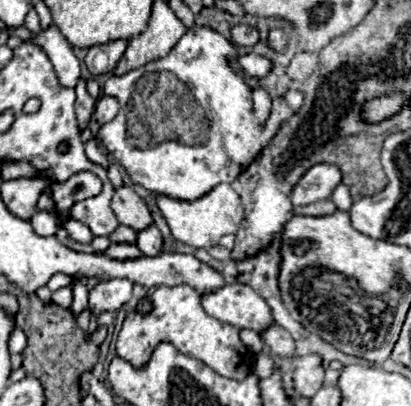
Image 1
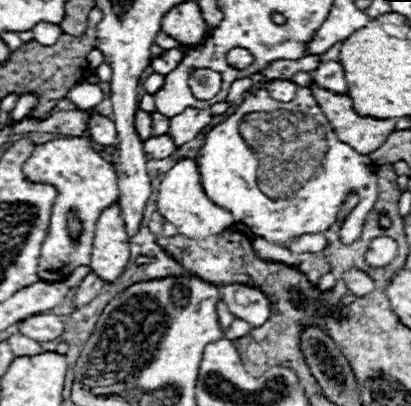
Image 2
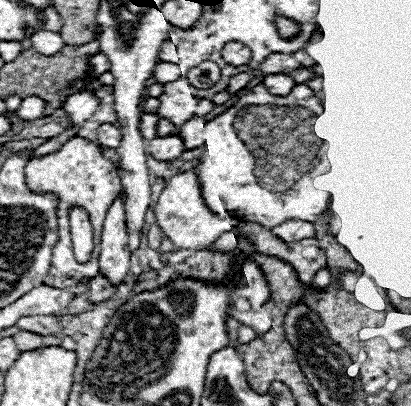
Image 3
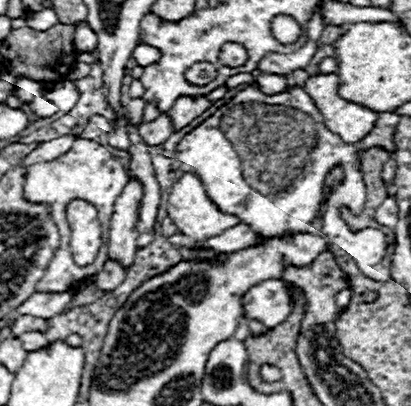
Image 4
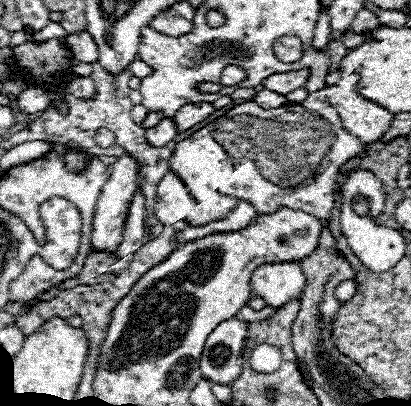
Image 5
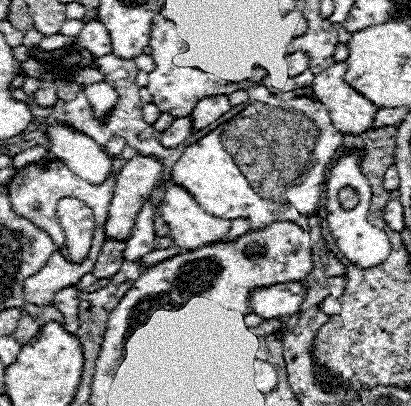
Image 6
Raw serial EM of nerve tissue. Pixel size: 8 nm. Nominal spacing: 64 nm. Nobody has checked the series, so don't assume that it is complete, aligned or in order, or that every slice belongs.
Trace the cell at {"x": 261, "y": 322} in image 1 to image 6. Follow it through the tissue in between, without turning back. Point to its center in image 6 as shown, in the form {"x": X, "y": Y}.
{"x": 135, "y": 182}

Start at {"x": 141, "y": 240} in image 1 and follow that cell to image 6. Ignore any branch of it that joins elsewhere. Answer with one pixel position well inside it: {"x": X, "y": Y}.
{"x": 183, "y": 126}

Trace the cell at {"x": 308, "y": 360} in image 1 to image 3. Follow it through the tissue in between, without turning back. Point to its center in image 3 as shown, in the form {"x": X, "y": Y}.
{"x": 42, "y": 325}

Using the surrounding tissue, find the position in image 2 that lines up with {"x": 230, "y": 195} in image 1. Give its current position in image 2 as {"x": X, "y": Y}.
{"x": 219, "y": 226}

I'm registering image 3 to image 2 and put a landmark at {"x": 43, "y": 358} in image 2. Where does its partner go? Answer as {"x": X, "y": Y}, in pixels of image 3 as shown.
{"x": 47, "y": 359}

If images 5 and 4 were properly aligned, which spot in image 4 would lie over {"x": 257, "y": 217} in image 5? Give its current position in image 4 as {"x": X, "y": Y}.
{"x": 258, "y": 236}

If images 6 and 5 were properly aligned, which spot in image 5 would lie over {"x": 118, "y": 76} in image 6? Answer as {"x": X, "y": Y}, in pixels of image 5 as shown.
{"x": 107, "y": 77}

